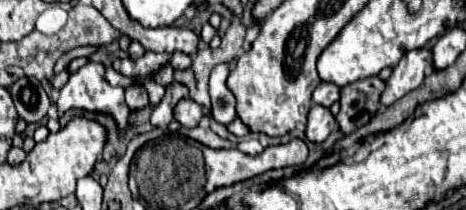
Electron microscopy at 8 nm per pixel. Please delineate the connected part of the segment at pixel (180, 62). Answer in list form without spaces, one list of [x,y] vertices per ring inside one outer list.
[[[175,52],[173,56],[171,56],[171,62],[169,62],[175,70],[185,70],[185,68],[189,68],[191,66],[191,56],[189,54],[185,54],[185,52]]]

